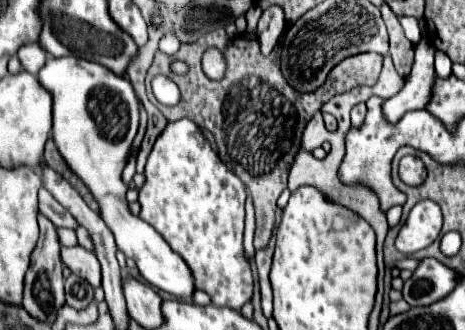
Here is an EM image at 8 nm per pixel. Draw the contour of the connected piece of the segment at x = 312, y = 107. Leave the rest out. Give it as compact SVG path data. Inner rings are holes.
M213 30L205 34L197 44L183 44L175 56L163 52L155 54L155 60L147 72L147 96L163 112L167 120L181 120L183 116L193 120L197 126L207 128L217 142L219 158L243 180L253 198L255 210L255 248L261 250L269 244L275 228L275 208L277 198L287 188L289 166L301 148L301 134L311 116L321 110L321 106L333 98L337 92L333 76L337 68L331 70L327 82L311 94L301 94L293 90L279 70L279 56L261 56L257 40L247 40L245 36L227 38L225 30ZM207 48L219 48L225 54L227 70L221 80L211 80L201 70L201 56ZM181 60L187 64L185 74L175 74L171 64ZM157 74L169 76L181 90L181 100L175 106L159 104L151 94L151 78ZM283 96L285 100L275 100Z

